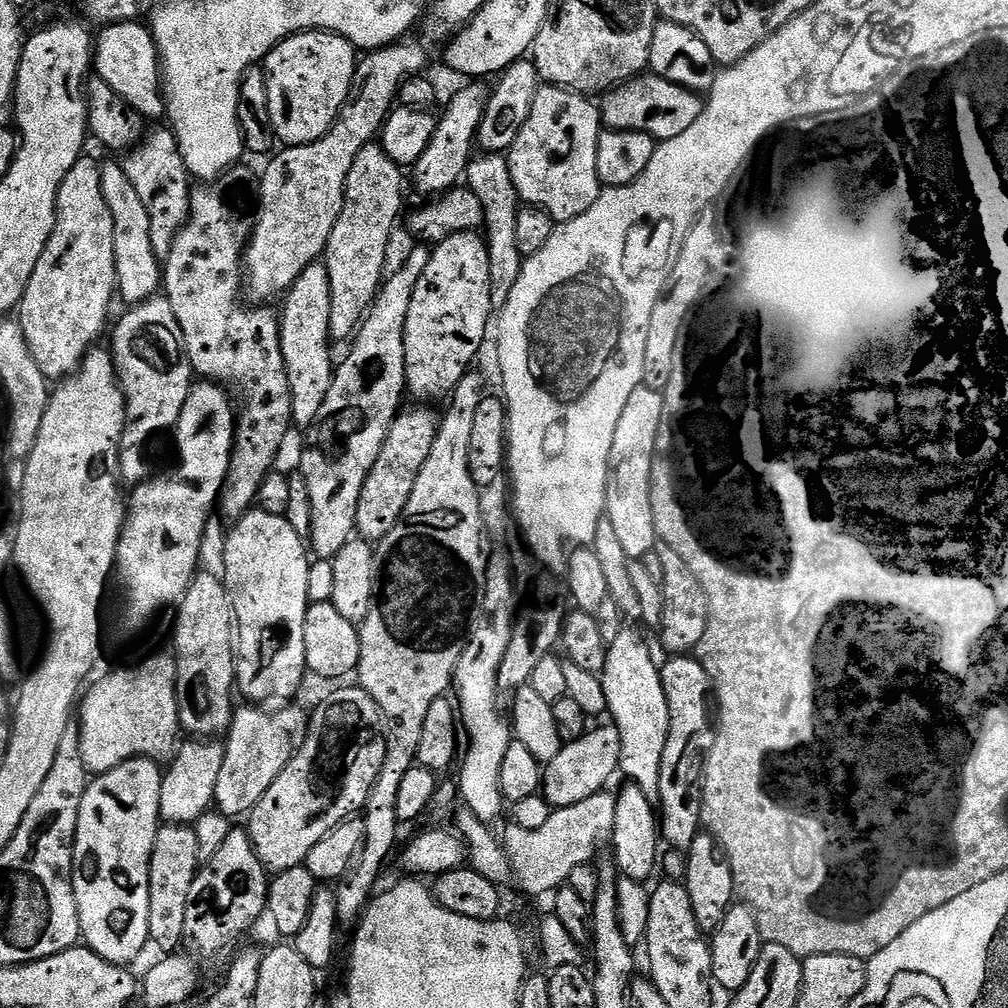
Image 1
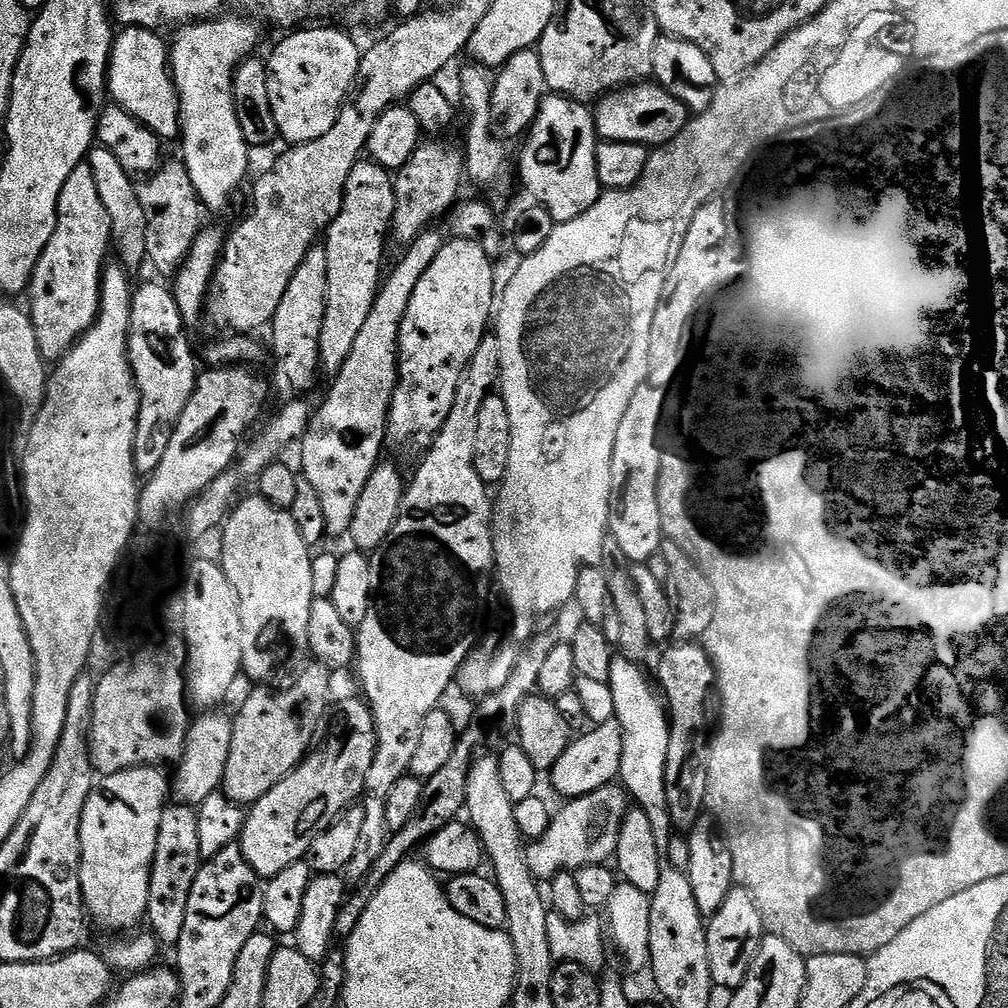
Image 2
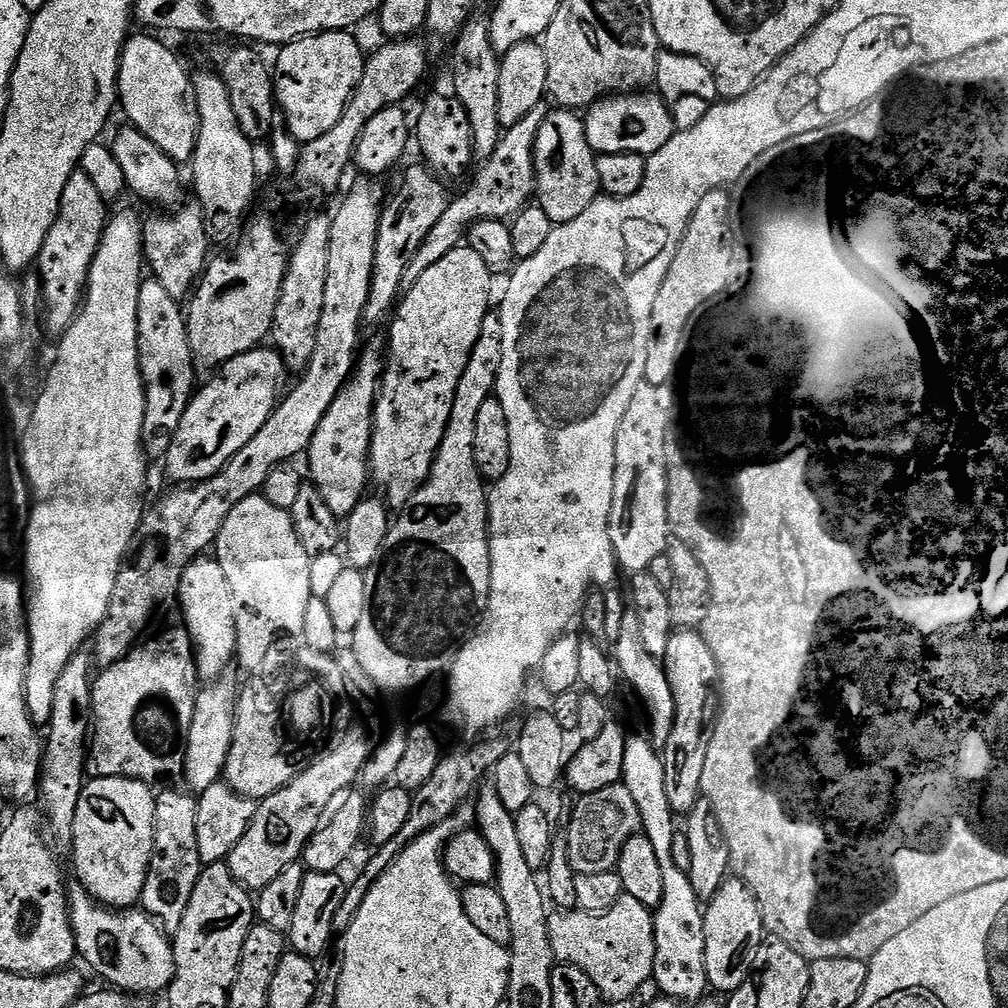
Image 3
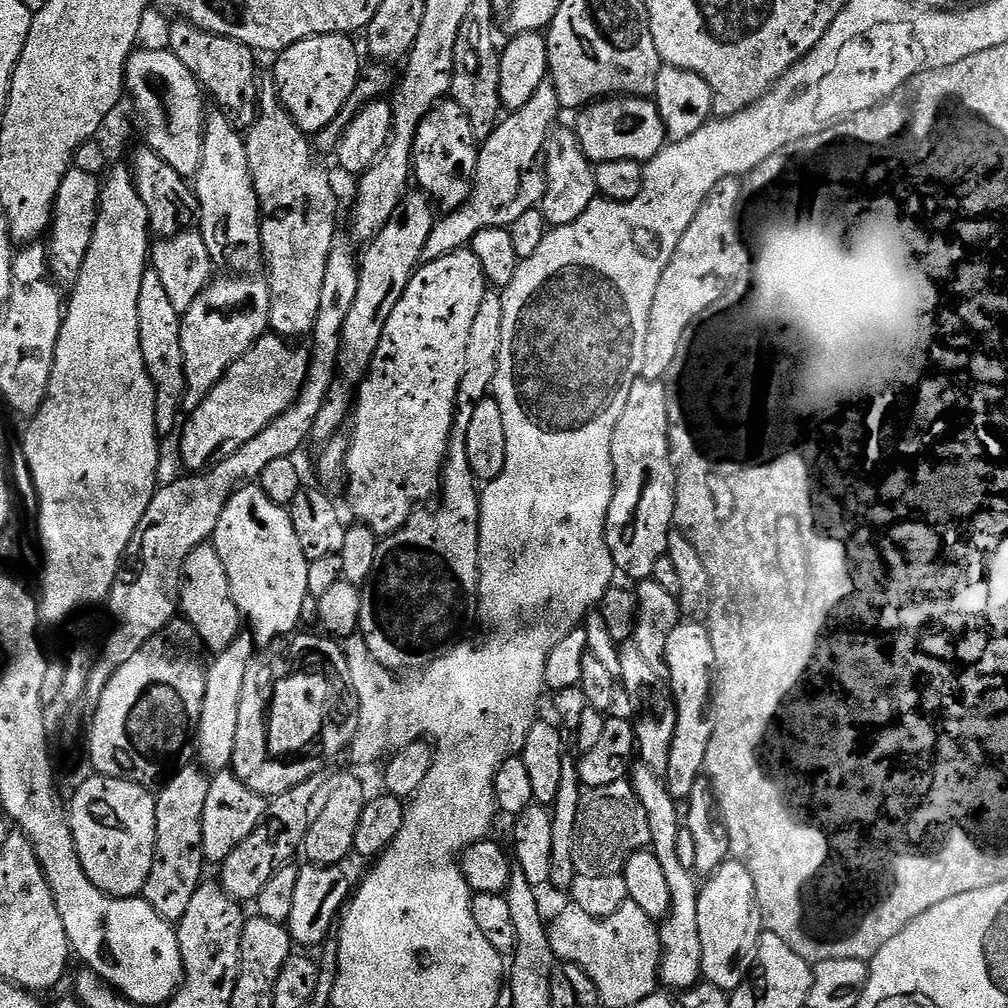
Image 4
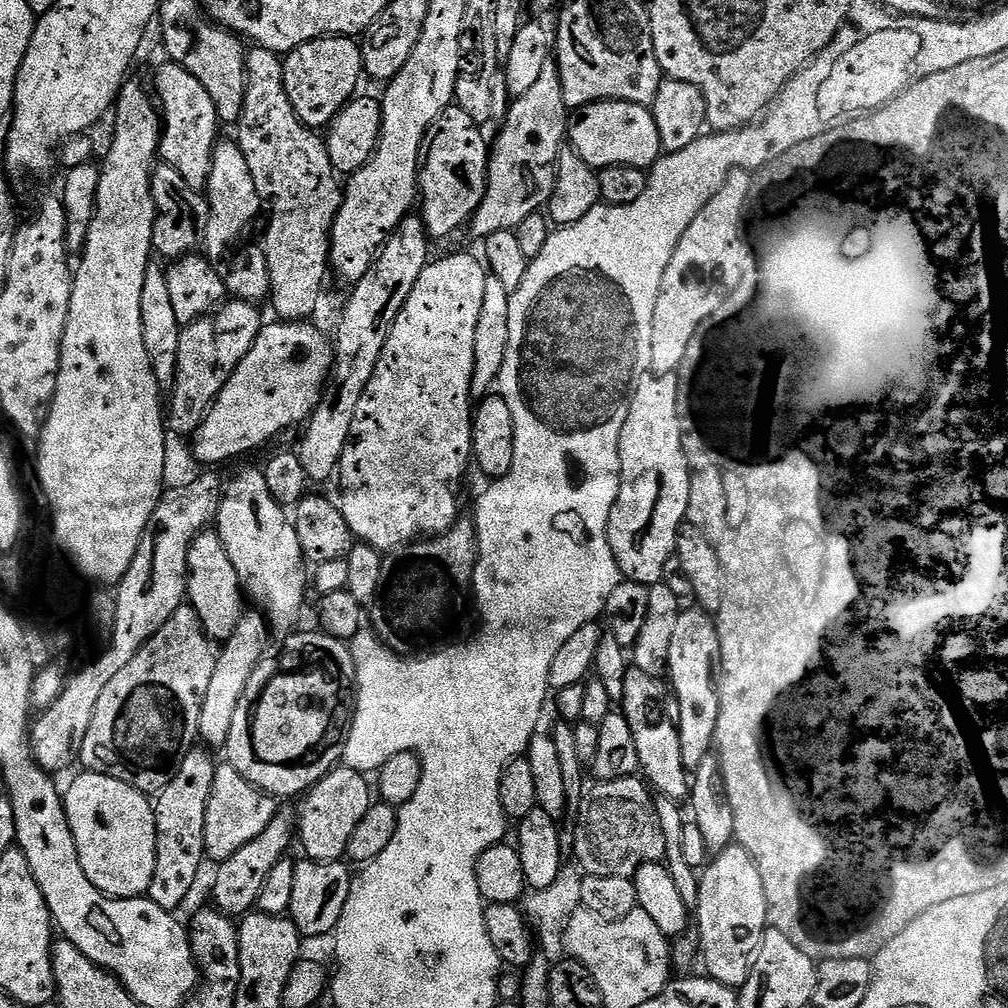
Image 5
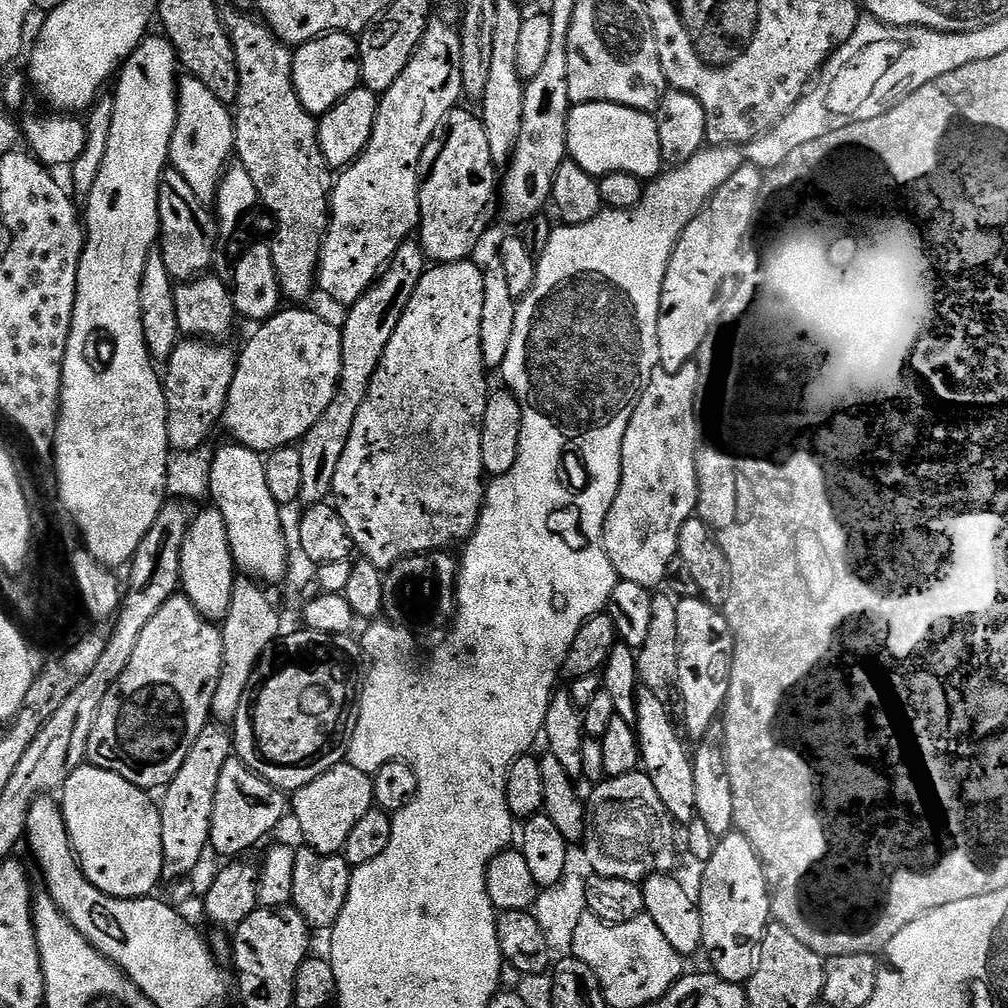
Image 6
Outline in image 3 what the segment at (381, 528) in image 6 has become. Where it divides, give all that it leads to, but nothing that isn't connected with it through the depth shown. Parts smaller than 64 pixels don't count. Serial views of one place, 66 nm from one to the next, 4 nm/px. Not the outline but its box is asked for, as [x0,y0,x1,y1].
[368,246,494,510]

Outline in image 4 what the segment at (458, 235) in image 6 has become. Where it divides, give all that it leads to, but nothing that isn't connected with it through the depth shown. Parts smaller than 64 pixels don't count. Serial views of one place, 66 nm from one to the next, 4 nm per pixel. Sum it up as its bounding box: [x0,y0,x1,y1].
[412,98,479,209]

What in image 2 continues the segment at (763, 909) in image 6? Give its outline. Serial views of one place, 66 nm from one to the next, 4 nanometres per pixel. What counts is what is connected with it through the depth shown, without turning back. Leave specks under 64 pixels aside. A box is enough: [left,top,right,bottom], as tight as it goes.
[706,886,766,990]

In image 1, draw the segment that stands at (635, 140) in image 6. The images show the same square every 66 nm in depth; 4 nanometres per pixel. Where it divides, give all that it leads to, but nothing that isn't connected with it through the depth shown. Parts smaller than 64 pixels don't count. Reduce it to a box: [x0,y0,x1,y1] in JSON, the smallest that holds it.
[598,74,706,142]

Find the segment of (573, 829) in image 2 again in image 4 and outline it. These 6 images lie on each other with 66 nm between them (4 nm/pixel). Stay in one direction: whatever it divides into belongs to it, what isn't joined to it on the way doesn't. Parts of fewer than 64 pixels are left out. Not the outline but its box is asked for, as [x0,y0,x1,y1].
[574,779,651,875]

